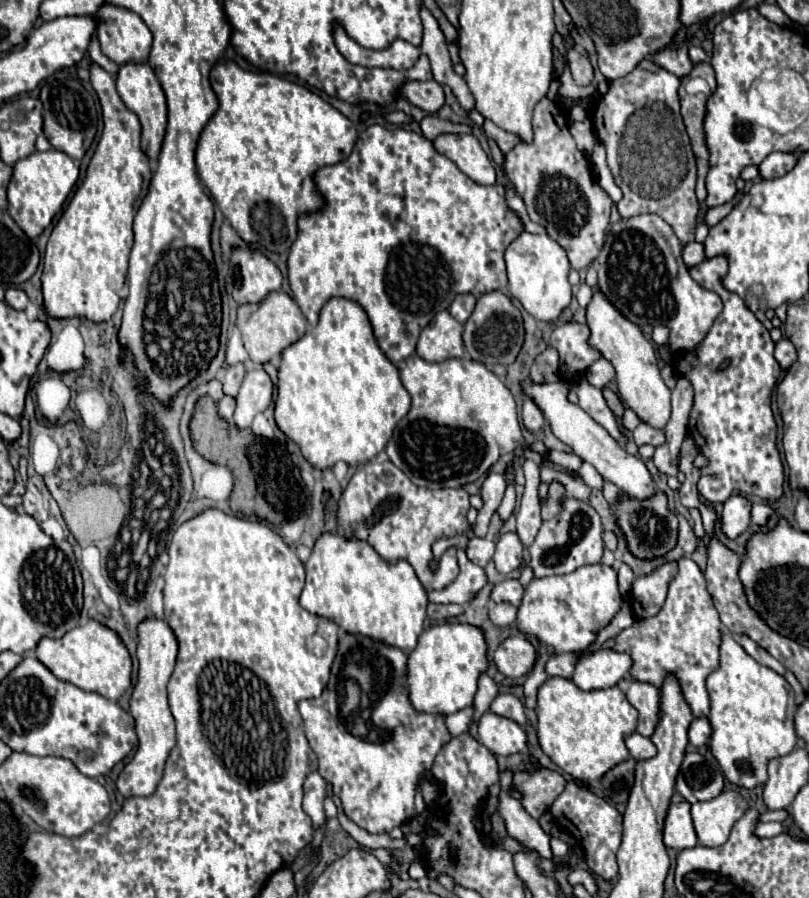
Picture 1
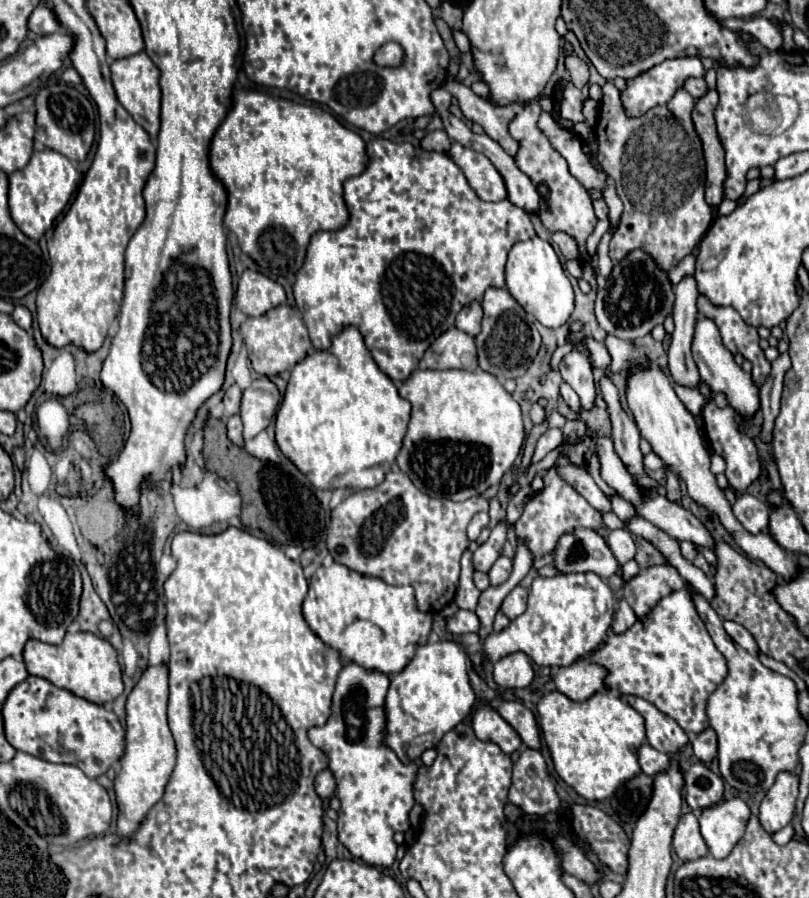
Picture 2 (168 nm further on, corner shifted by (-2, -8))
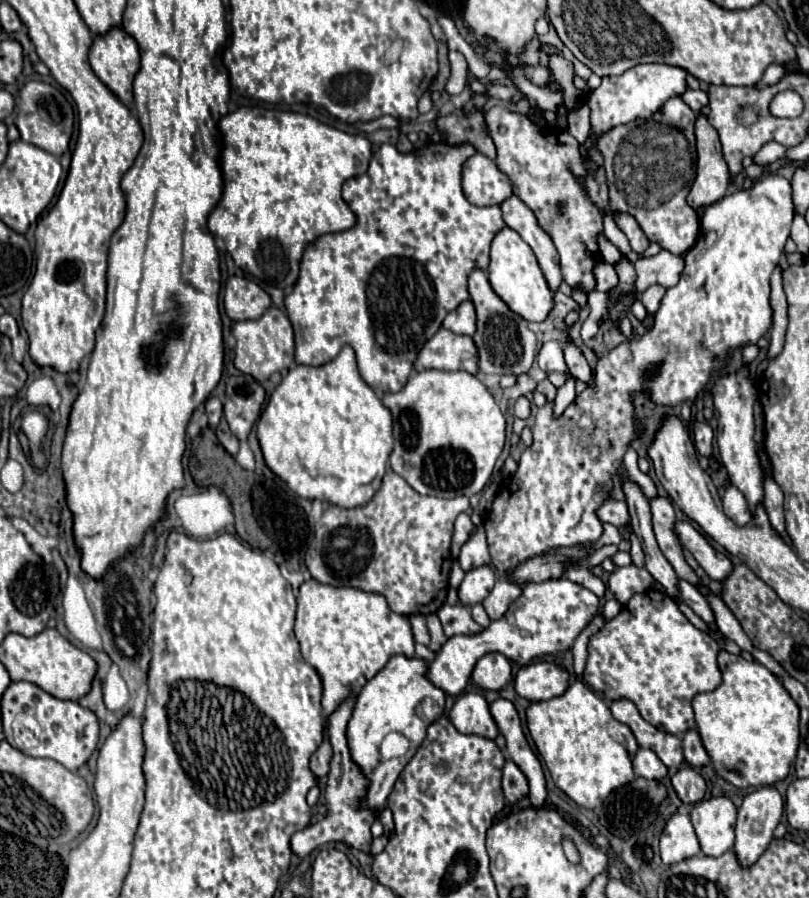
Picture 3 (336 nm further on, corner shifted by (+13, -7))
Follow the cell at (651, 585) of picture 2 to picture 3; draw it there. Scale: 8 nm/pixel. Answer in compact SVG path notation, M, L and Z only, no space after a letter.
M627 565L627 567L617 567L607 583L607 589L613 593L613 597L625 605L633 595L645 593L653 589L655 579L649 575L645 567L637 565Z

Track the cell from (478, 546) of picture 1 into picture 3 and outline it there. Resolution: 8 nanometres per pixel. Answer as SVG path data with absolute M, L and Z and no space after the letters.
M483 523L475 529L475 533L469 537L469 541L461 547L459 555L459 565L463 571L471 571L479 565L491 563L489 559L489 549L487 549L487 539L485 539L485 527Z

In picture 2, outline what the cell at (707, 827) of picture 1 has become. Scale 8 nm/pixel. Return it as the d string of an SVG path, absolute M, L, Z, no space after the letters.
M740 798L724 800L716 806L702 810L700 830L714 858L726 858L734 850L734 846L744 836L748 818L750 808Z

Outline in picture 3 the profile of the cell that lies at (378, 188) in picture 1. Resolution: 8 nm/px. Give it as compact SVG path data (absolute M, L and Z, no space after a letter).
M427 143L421 149L415 149L411 153L401 153L401 151L397 151L395 145L381 145L379 151L373 153L367 175L351 177L343 183L343 199L351 207L351 211L355 213L357 223L347 231L319 235L315 241L311 241L307 245L307 249L303 253L303 259L301 259L299 279L297 279L293 291L285 297L287 315L289 315L289 321L293 323L293 329L295 329L295 361L297 363L323 365L323 363L335 359L337 353L341 351L341 347L345 343L349 343L355 349L359 373L361 373L363 381L369 387L373 387L377 391L399 391L407 383L407 377L413 369L413 361L415 361L417 353L437 333L445 315L449 311L453 311L457 305L461 305L463 301L469 299L469 293L467 293L469 273L473 269L483 269L483 271L487 269L491 241L501 229L505 229L501 207L497 207L497 205L493 205L493 207L475 207L465 199L465 195L461 191L461 165L473 153L475 153L475 149L471 145L459 145L457 147L457 145L447 145L447 143Z

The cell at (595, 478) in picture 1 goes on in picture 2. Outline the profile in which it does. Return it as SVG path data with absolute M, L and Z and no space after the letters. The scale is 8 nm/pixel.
M612 496L610 500L612 500L612 510L614 510L614 514L616 514L622 522L628 524L628 520L632 520L634 516L638 516L638 512L636 512L636 508L634 508L632 502L628 502L628 500L620 498L620 496Z

